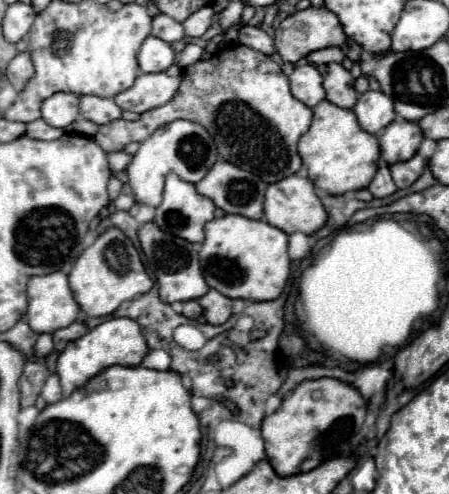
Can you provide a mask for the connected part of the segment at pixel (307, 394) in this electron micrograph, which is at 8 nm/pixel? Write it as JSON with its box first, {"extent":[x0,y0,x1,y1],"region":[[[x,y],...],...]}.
{"extent":[261,378,367,476],"region":[[[335,378],[307,380],[283,398],[279,410],[263,418],[261,436],[265,440],[267,460],[271,460],[271,468],[279,476],[311,472],[347,450],[351,438],[361,430],[365,416],[367,400],[359,390]]]}

